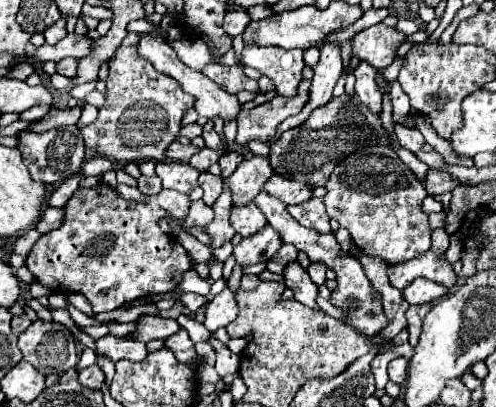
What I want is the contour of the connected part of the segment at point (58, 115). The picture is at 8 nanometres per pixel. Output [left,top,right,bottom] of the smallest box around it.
[26,104,82,132]

